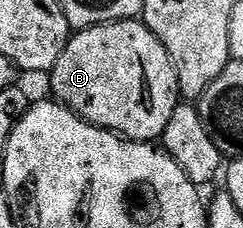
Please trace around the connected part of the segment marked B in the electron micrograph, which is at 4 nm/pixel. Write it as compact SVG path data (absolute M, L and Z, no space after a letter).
M121 19L118 23L102 23L76 30L67 40L61 57L57 57L57 65L49 73L49 79L51 91L55 94L52 96L64 103L74 115L79 115L95 127L104 127L137 143L162 140L165 125L169 125L173 109L177 109L181 102L177 73L165 45L157 41L146 23L134 19Z

